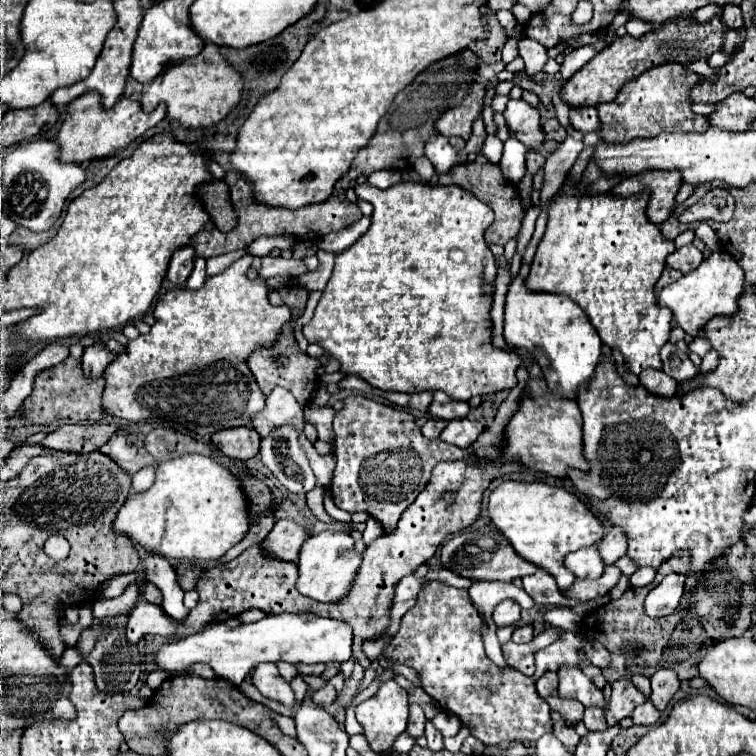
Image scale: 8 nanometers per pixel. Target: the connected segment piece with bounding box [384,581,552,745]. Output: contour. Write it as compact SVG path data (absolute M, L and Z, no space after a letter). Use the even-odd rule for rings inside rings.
M430 581L424 585L416 605L402 617L400 631L384 655L416 669L422 677L422 689L436 699L444 711L454 713L484 745L524 739L538 741L544 733L552 731L550 707L540 699L534 679L512 667L498 667L486 657L482 625L484 619L470 603L468 589ZM436 627L442 631L440 637L436 635Z

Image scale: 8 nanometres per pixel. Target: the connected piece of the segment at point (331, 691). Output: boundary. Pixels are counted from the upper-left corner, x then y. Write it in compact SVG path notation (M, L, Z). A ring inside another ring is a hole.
M327 684L312 694L312 701L320 707L328 707L336 701L336 689L331 684Z

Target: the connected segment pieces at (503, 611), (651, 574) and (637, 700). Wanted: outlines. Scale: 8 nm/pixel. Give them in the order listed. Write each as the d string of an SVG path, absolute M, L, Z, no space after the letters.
M506 599L502 601L496 609L494 609L494 615L492 615L494 623L498 627L504 627L504 625L514 625L518 619L520 619L520 605L512 599Z
M640 567L632 577L630 577L630 583L634 587L644 587L644 585L650 585L656 577L656 569L652 567Z
M624 679L624 681L616 681L612 685L612 699L610 699L610 709L606 711L606 721L608 721L608 727L620 723L624 717L630 717L632 711L646 703L646 695L630 681L630 679Z

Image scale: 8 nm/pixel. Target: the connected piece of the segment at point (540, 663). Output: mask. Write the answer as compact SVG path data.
M566 631L564 639L540 649L536 653L536 673L534 679L544 675L546 671L558 671L560 665L584 665L578 657L578 647L580 647L580 633L576 631Z

